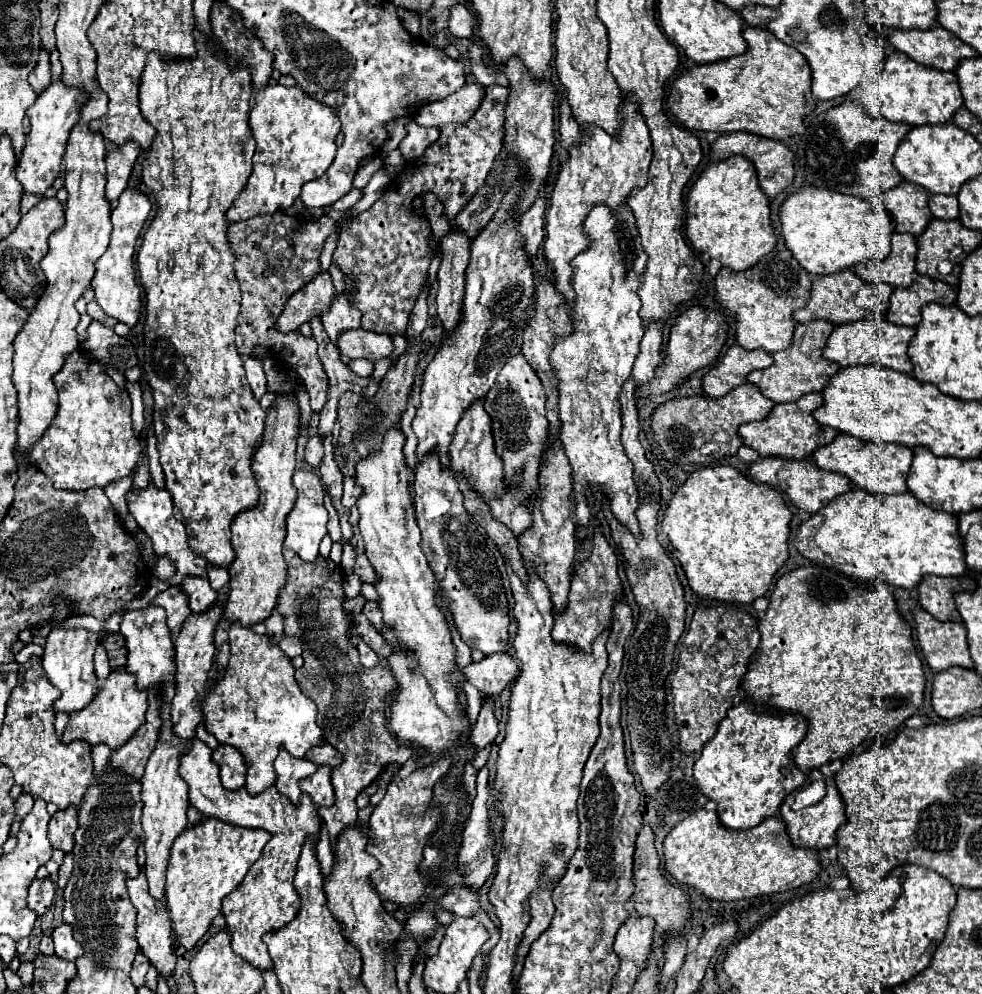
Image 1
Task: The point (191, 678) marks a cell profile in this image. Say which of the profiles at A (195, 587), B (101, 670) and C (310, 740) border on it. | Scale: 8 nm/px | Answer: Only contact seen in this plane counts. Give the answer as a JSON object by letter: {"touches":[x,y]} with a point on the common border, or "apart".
{"A":{"touches":[207,609]},"B":"apart","C":{"touches":[202,698]}}

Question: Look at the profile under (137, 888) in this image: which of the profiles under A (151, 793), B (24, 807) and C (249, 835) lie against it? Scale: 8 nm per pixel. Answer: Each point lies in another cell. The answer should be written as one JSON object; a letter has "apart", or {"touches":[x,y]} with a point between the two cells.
{"A":{"touches":[149,891]},"B":"apart","C":{"touches":[170,921]}}

